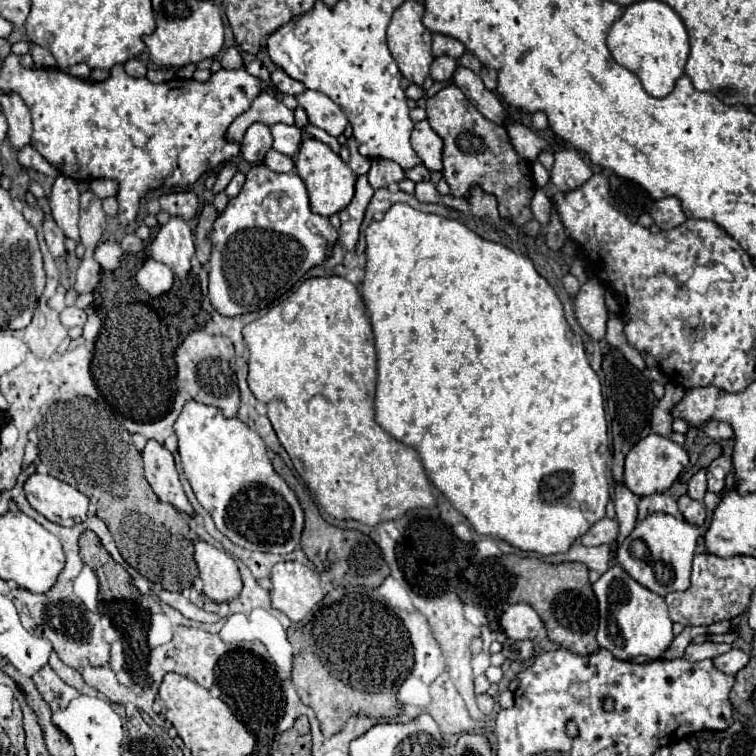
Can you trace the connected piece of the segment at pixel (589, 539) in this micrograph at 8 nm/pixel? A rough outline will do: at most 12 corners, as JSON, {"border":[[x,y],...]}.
{"border":[[597,521],[583,537],[585,545],[611,545],[619,521]]}

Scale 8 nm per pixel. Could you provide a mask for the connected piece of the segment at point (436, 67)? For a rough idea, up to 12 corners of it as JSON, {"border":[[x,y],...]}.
{"border":[[441,55],[431,63],[433,81],[449,81],[457,61]]}

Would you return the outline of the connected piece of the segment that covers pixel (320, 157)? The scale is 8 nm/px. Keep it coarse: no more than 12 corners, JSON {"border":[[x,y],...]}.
{"border":[[303,141],[295,167],[311,211],[351,203],[357,175],[323,141]]}

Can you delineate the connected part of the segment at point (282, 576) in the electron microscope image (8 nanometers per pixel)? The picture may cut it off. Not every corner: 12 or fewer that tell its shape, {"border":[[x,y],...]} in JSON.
{"border":[[279,561],[271,603],[301,621],[325,595],[317,571]]}

